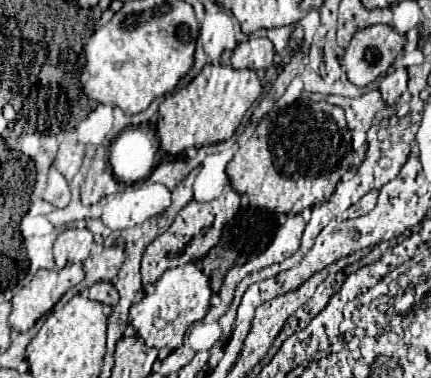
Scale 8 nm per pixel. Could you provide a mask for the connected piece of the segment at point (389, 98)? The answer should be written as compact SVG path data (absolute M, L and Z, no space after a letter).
M395 68L391 70L379 84L379 90L381 90L381 96L385 100L387 106L393 106L399 96L407 90L407 70L405 68Z

